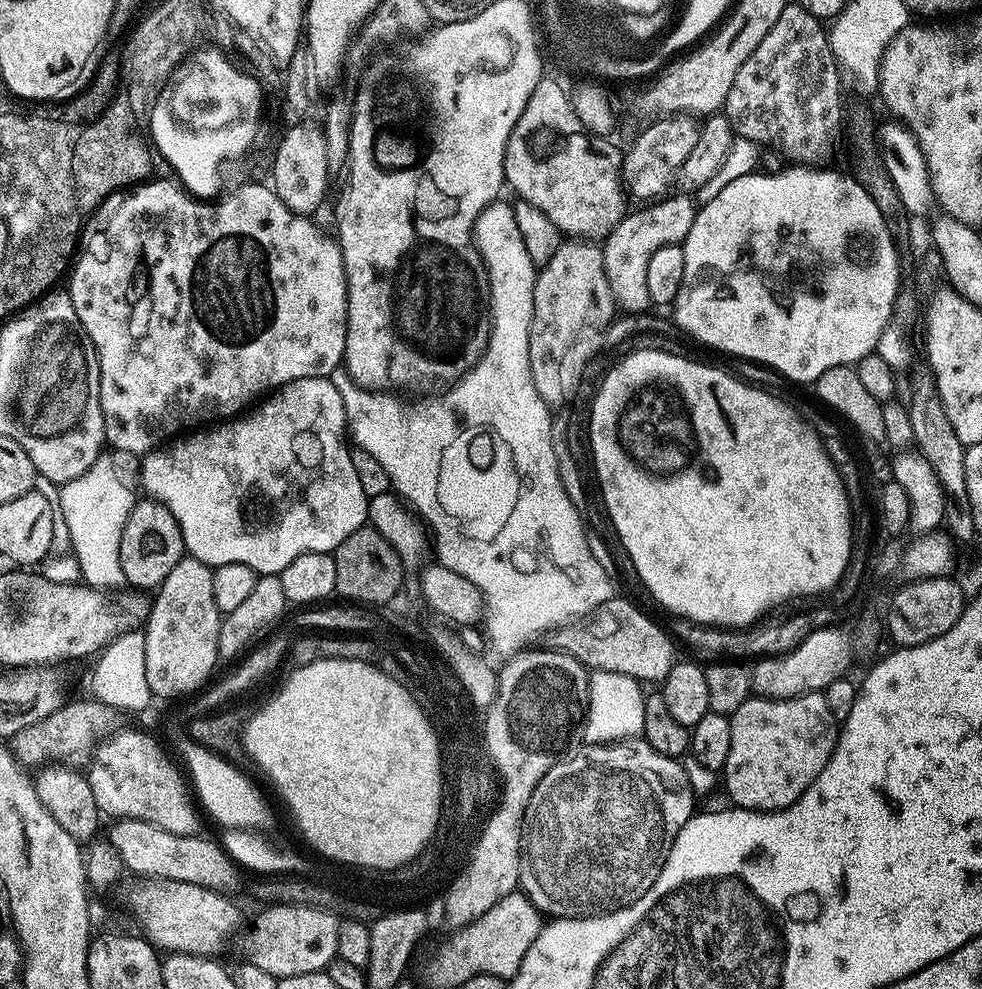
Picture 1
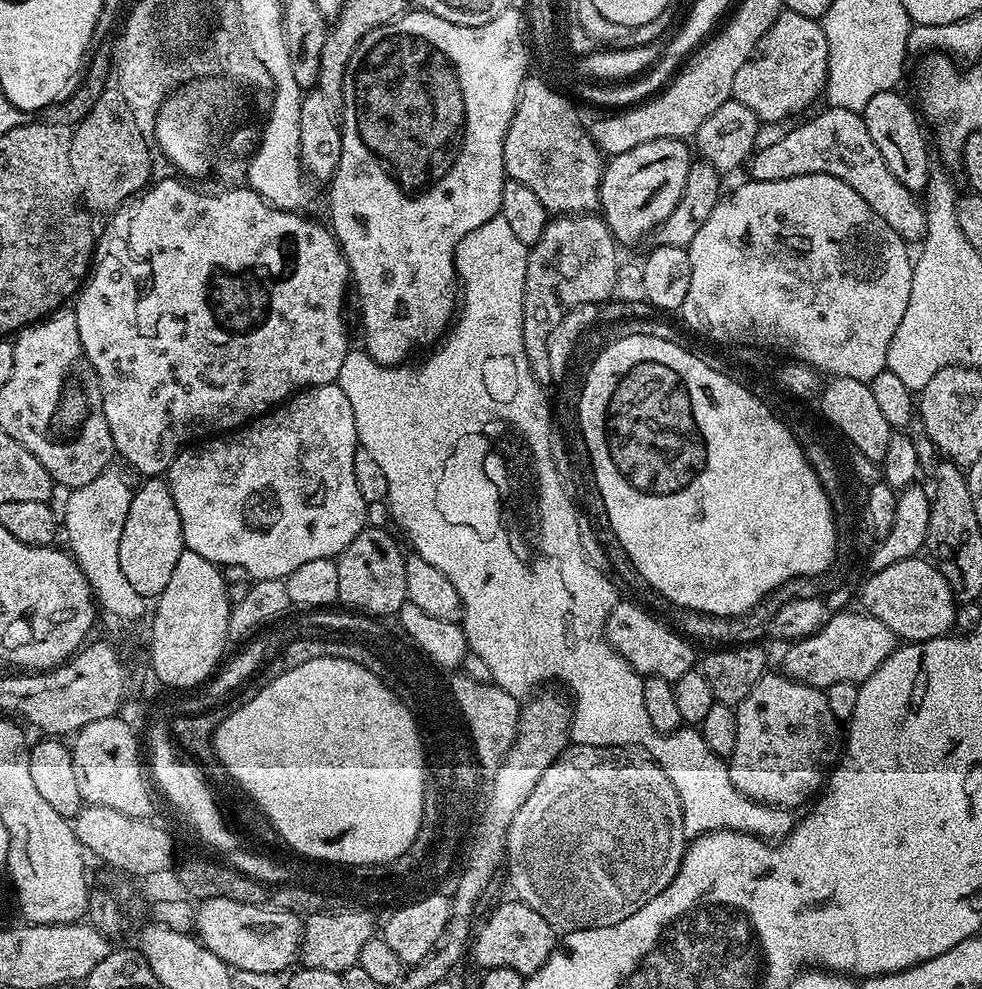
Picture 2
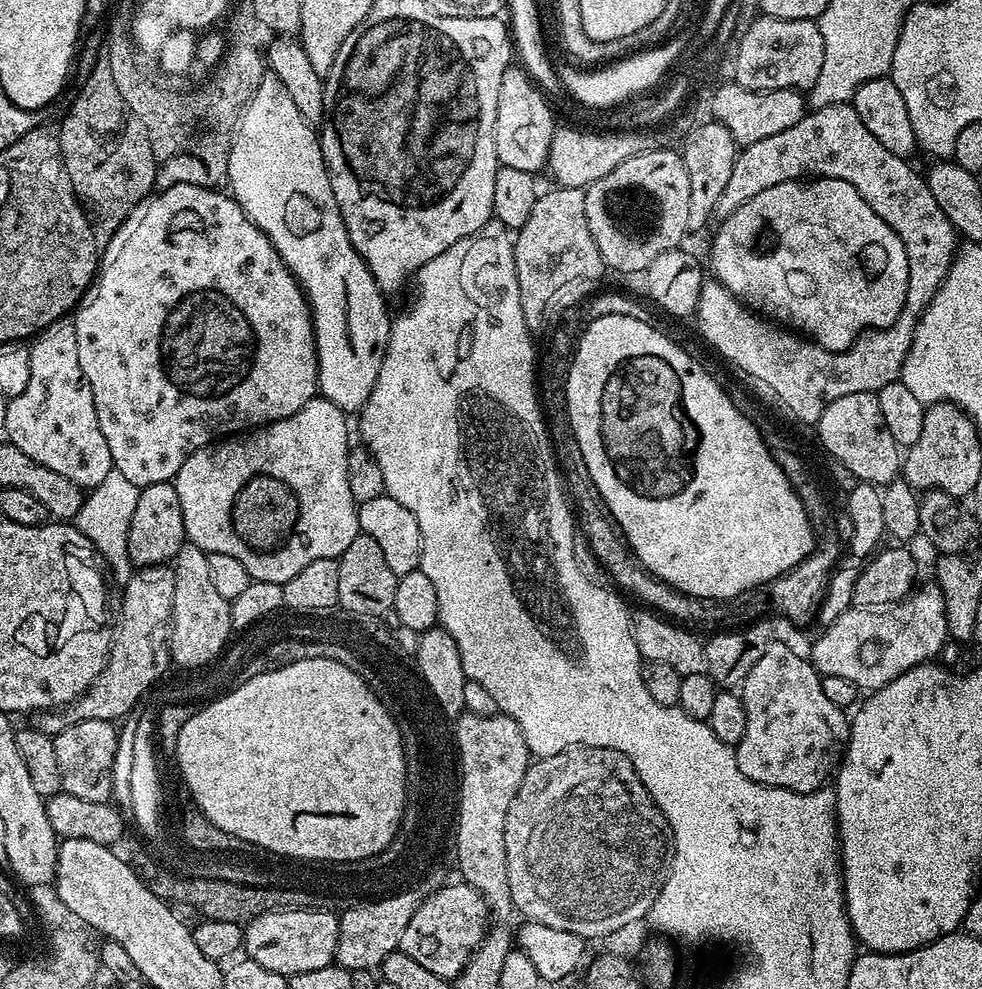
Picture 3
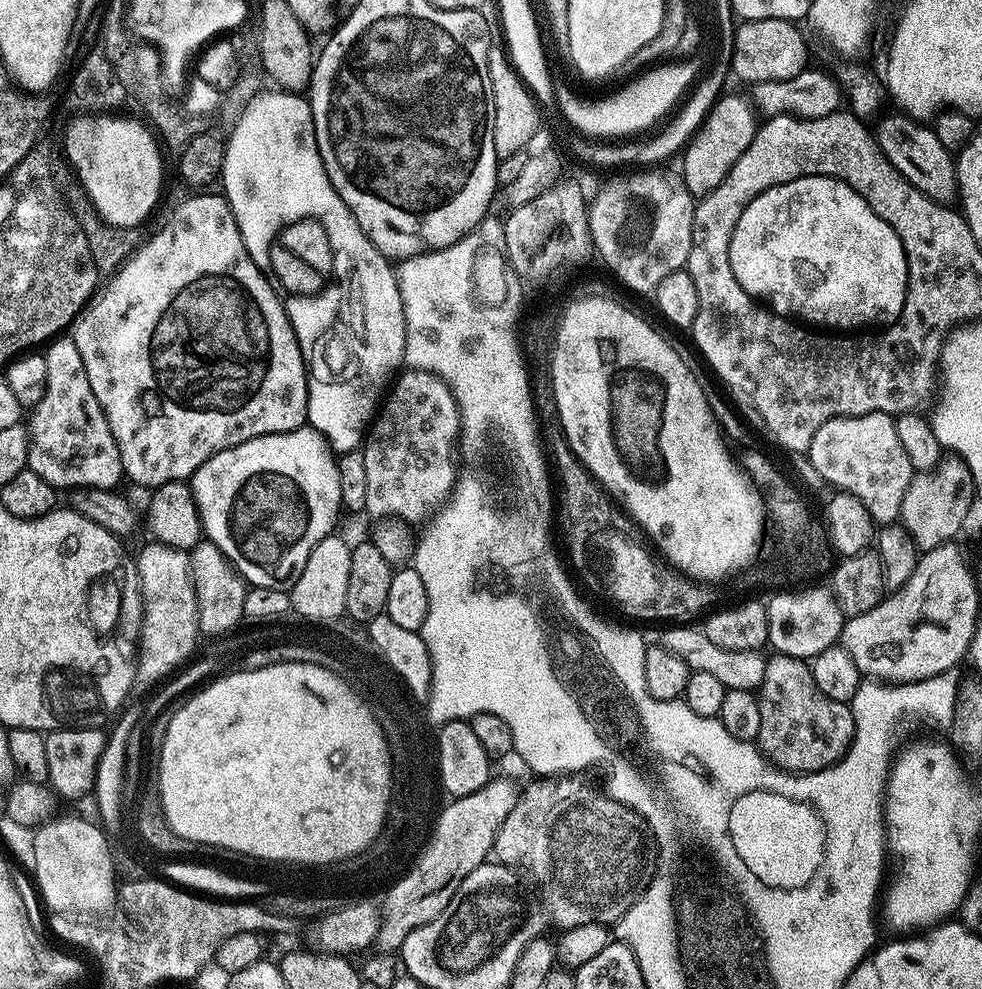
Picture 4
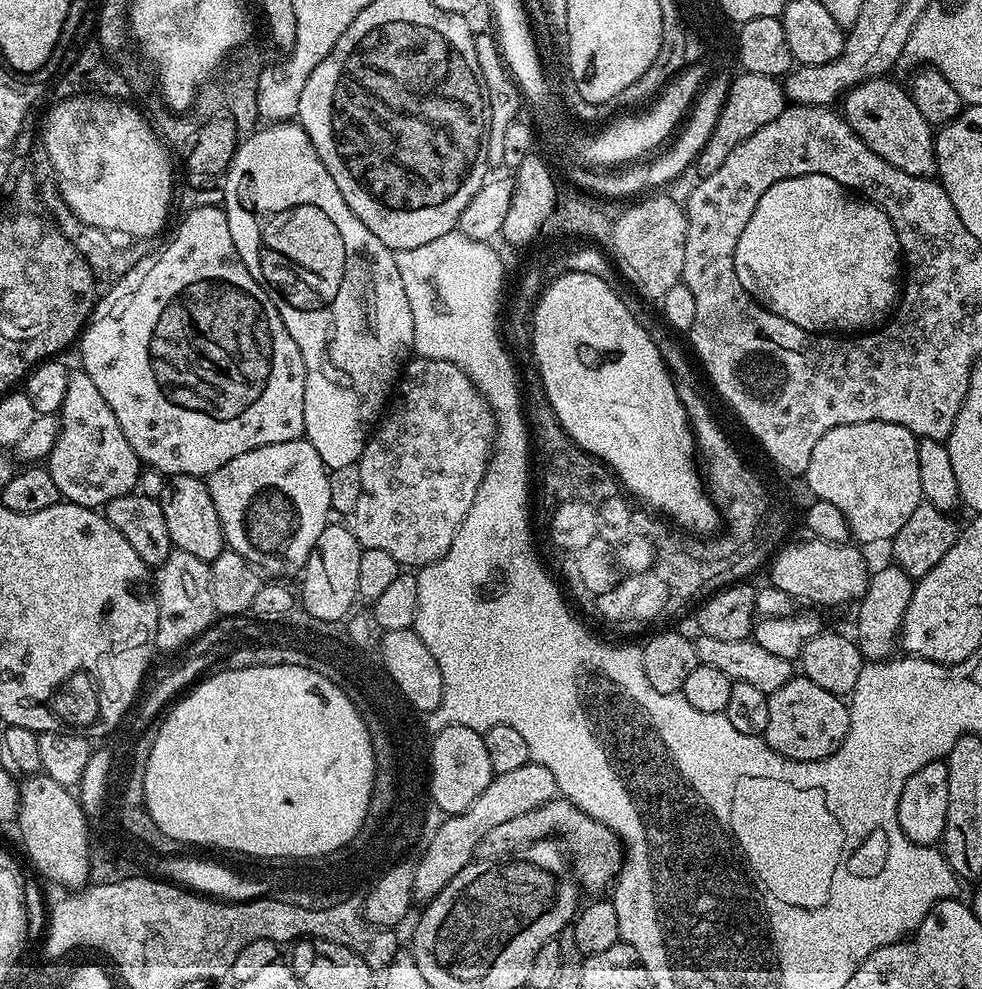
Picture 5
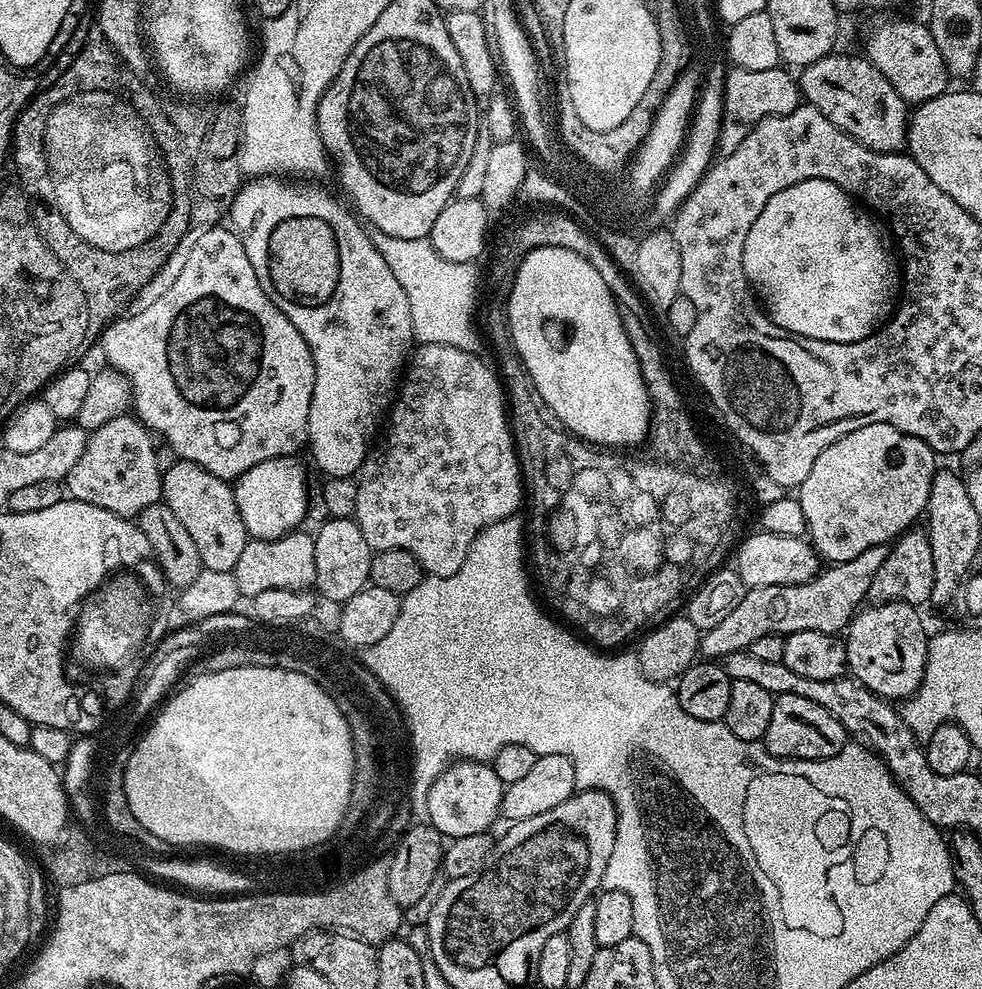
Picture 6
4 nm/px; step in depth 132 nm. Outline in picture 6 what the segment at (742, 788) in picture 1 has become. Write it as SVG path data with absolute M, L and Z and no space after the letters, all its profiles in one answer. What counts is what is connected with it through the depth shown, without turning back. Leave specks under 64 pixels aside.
M787 692L772 701L770 726L766 726L762 743L769 754L781 760L825 760L844 749L846 733L842 722L830 710L810 702L810 698L802 698L802 694Z

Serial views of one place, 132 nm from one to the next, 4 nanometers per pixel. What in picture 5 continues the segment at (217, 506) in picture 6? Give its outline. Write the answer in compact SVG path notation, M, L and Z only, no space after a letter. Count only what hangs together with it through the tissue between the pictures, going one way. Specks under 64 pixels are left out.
M169 476L159 498L162 518L166 518L166 530L172 539L173 549L194 554L194 558L210 562L225 551L226 545L218 510L214 510L214 498L210 498L207 483L198 476Z

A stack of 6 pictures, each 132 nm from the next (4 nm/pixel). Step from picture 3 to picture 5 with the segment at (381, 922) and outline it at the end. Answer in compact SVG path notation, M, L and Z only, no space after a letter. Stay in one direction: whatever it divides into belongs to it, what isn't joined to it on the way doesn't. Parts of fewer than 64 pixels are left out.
M529 762L518 766L518 770L510 770L501 776L493 775L490 786L478 794L478 798L465 812L445 819L445 824L433 834L424 857L415 861L415 899L421 902L433 900L463 868L473 863L477 846L482 838L486 838L486 834L490 834L490 830L494 830L494 826L502 826L502 822L510 822L510 818L518 818L518 814L526 814L557 799L557 796L554 774L550 774L550 770L541 764Z

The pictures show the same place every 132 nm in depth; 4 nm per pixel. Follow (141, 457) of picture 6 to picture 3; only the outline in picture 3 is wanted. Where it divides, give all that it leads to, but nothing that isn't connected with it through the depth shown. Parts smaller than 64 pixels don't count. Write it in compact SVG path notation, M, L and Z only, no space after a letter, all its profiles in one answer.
M75 319L55 320L37 332L30 344L30 382L26 390L8 401L6 406L6 426L2 430L7 443L13 444L26 458L34 458L38 466L46 466L46 470L55 470L70 478L78 487L90 490L106 478L106 474L114 471L110 458L110 446L106 446L106 438L102 434L102 426L98 426L98 414L94 410L94 394L90 394L90 382L86 382L86 374L82 374L82 366L78 363L78 334Z

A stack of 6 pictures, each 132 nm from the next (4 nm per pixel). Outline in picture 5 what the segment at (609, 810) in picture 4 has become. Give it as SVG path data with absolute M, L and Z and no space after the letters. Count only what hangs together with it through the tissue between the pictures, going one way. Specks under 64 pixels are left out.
M557 798L530 810L526 814L518 814L518 818L510 818L510 822L502 822L502 826L494 826L486 838L476 848L476 856L488 856L492 848L508 854L515 844L532 844L535 840L544 840L547 836L561 836L572 851L572 868L576 871L575 883L581 889L592 894L604 894L613 887L614 881L620 875L624 862L624 848L619 836L602 822L598 822L587 812L576 807L570 800Z

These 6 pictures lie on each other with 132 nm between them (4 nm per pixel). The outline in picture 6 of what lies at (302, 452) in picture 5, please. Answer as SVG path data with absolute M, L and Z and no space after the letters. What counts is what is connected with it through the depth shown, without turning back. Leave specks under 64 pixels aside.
M279 456L250 466L246 474L236 477L234 493L249 537L258 540L276 540L299 529L310 505L308 476L304 473L303 462L296 456Z

